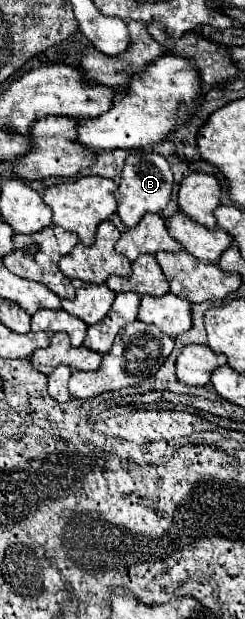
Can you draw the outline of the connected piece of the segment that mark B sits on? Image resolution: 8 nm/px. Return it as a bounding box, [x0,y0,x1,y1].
[115,154,173,228]

